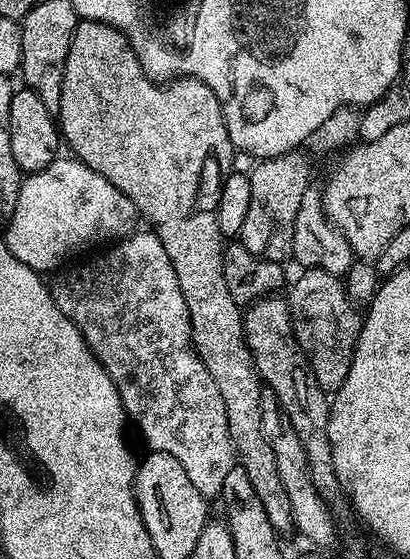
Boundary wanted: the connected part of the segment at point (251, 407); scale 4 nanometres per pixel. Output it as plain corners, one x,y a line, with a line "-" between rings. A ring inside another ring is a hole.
79,21
76,32
72,36
72,44
68,48
68,60
64,64
64,76
62,77
62,87
60,88
60,108
56,115
60,134
64,139
65,145
66,142
70,145
71,152
69,151
69,153
87,171
104,176
109,180
111,186
120,188
120,192
124,192
124,196
128,196
128,200
132,200
132,204
138,209
139,215
143,219
146,217
150,221
148,223
149,229
160,240
160,244
164,244
164,252
168,252
168,260
172,260
172,268
176,268
176,280
180,280
180,292
184,292
184,304
188,304
190,338
194,341
194,351
197,352
198,358
204,364
204,368
208,368
208,376
212,376
212,380
216,380
216,388
220,392
220,400
224,400
224,412
228,412
228,432
234,445
234,456
237,465
241,466
244,472
248,472
248,480
251,482
256,496
260,496
260,504
264,504
264,512
268,516
268,520
272,520
272,528
275,534
285,536
286,533
295,529
294,517
292,516
292,504
288,504
288,492
284,492
284,483
280,481
280,472
276,469
274,453
271,446
268,445
268,440
264,440
264,427
262,427
260,421
260,412
262,411
260,400
262,399
264,383
258,377
258,370
254,366
250,349
246,343
246,333
242,327
243,307
238,306
236,300
232,300
232,295
228,292
228,283
224,280
224,260
222,259
224,241
222,242
222,230
218,227
217,210
218,201
222,198
222,181
225,180
226,173
229,172
230,165
234,162
236,151
232,140
228,136
228,128
222,115
222,105
220,100
216,100
216,92
212,92
212,88
208,88
208,84
204,84
193,76
175,78
165,84
155,81
148,73
148,70
142,67
142,62
138,59
137,52
130,47
130,41
131,39
123,34
121,30
112,28
103,22

